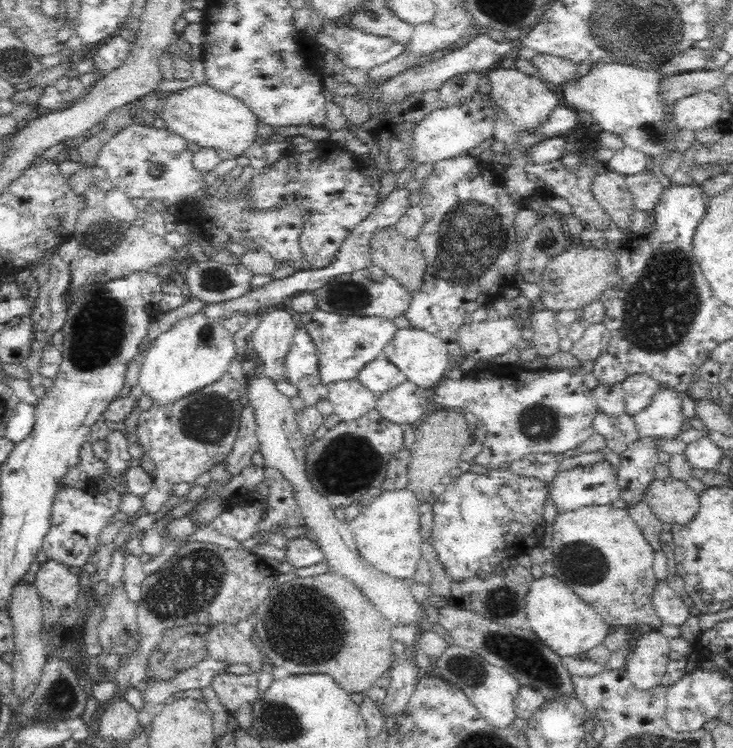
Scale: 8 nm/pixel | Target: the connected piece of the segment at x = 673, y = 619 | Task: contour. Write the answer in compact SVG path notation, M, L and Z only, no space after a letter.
M657 580L656 588L652 592L652 605L654 605L662 624L679 627L690 616L689 607L682 601L680 595L669 587L666 581Z

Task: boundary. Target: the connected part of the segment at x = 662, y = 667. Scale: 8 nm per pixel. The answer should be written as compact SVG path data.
M659 630L646 632L639 636L632 649L624 668L635 688L650 690L661 686L672 652L668 637Z

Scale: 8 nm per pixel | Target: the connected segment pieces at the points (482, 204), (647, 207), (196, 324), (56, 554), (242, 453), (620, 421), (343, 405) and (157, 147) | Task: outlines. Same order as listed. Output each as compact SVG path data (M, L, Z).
M466 153L435 162L432 172L420 182L422 200L419 206L424 212L425 222L416 240L427 263L426 275L422 288L411 293L404 316L409 320L410 328L424 330L444 342L450 352L458 352L460 326L472 321L472 312L499 297L508 296L507 289L515 289L514 276L521 258L521 242L517 240L515 221L521 208L516 208L510 194L506 194L503 179Z
M642 172L625 175L629 192L633 195L633 204L636 211L644 211L651 215L653 209L660 202L664 186L653 173Z
M199 311L175 322L153 342L143 356L137 387L142 388L148 398L166 406L216 382L228 372L232 358L238 358L232 333L224 329L220 320Z
M64 484L60 486L52 504L50 528L44 537L41 550L48 554L48 558L80 571L89 561L88 558L96 546L100 545L98 534L118 511L118 504L123 494L108 488L105 493L96 491L92 495L86 495L76 488L66 487Z
M249 404L244 407L239 419L239 431L232 450L222 462L232 477L240 475L245 468L251 468L253 454L259 450L254 407Z
M598 412L593 420L593 429L605 438L605 446L616 454L622 454L632 442L641 437L633 417L628 413L608 416Z
M344 380L330 384L329 397L333 412L340 418L340 422L358 420L367 412L376 408L379 395L370 392L358 380Z
M132 121L126 128L116 132L101 147L94 163L105 170L106 178L115 185L114 188L124 192L130 199L145 198L148 201L157 200L164 206L174 206L184 202L188 196L194 196L204 186L205 175L194 167L193 153L188 149L186 139L168 129L150 127L143 121Z

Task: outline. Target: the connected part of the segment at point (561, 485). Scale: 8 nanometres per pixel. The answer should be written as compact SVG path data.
M606 460L576 466L566 472L559 472L554 478L549 494L556 504L557 512L570 512L591 504L611 505L616 499L621 498L617 478L617 469L611 467Z

